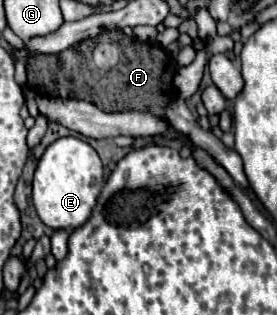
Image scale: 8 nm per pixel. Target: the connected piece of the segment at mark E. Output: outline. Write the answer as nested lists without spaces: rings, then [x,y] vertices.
[[[73,136],[55,140],[43,152],[33,178],[33,206],[41,222],[53,230],[75,230],[83,226],[91,216],[103,180],[103,164],[85,140]]]

